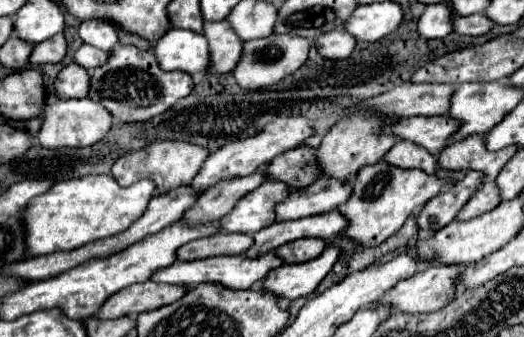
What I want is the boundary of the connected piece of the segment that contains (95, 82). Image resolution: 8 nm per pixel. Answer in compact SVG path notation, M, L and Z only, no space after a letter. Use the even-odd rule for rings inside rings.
M117 46L105 66L91 70L89 98L101 102L121 122L141 122L169 110L177 100L189 96L193 86L189 74L161 70L153 54L141 52L135 46Z

